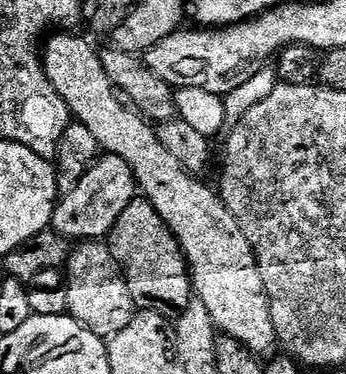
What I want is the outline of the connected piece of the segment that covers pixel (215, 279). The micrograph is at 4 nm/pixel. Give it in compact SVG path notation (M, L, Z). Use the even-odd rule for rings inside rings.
M55 34L46 41L42 49L42 61L45 74L53 89L64 99L70 115L78 123L85 125L89 134L97 138L100 149L104 153L125 158L129 162L129 170L133 170L135 182L142 199L147 200L161 214L165 226L177 238L187 259L187 266L191 270L191 286L194 295L209 310L209 318L213 318L216 329L224 336L232 336L241 341L252 354L267 352L276 347L275 323L271 317L271 300L261 278L261 270L257 266L257 258L249 238L245 238L245 230L233 218L233 214L225 206L222 195L214 187L202 184L198 175L189 173L165 146L161 146L158 131L138 112L117 103L116 87L111 83L109 74L105 74L102 55L83 36L65 36L69 34Z

